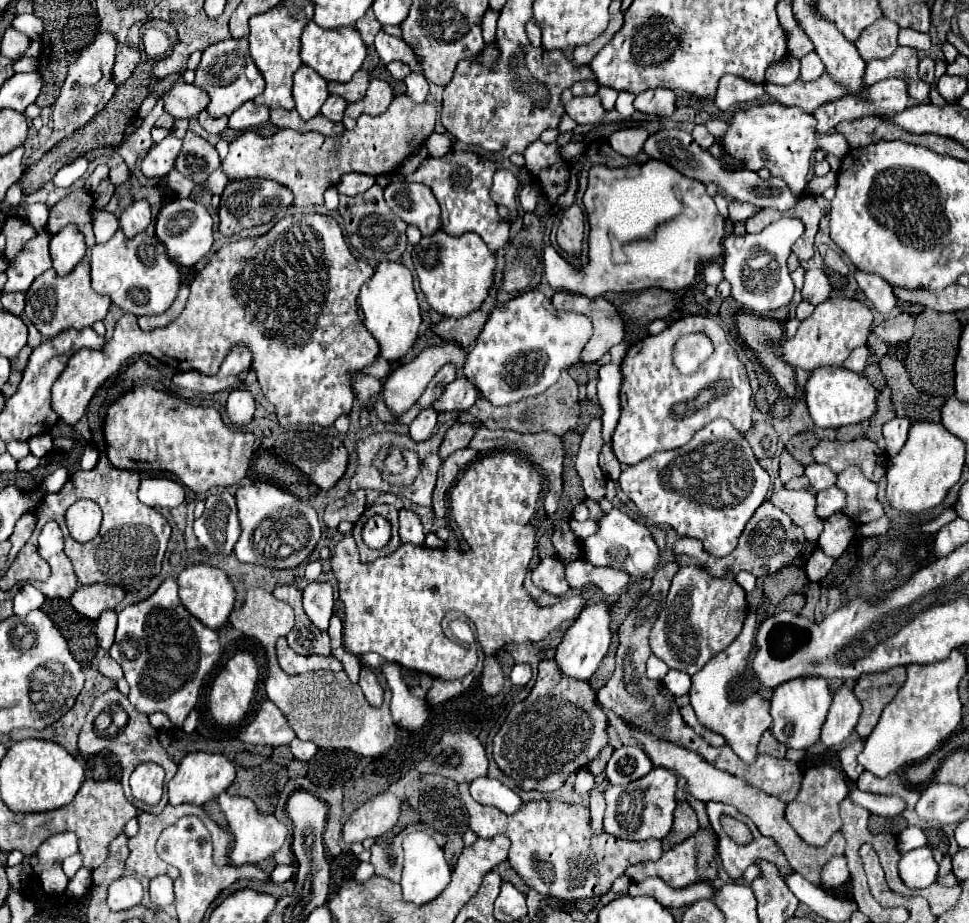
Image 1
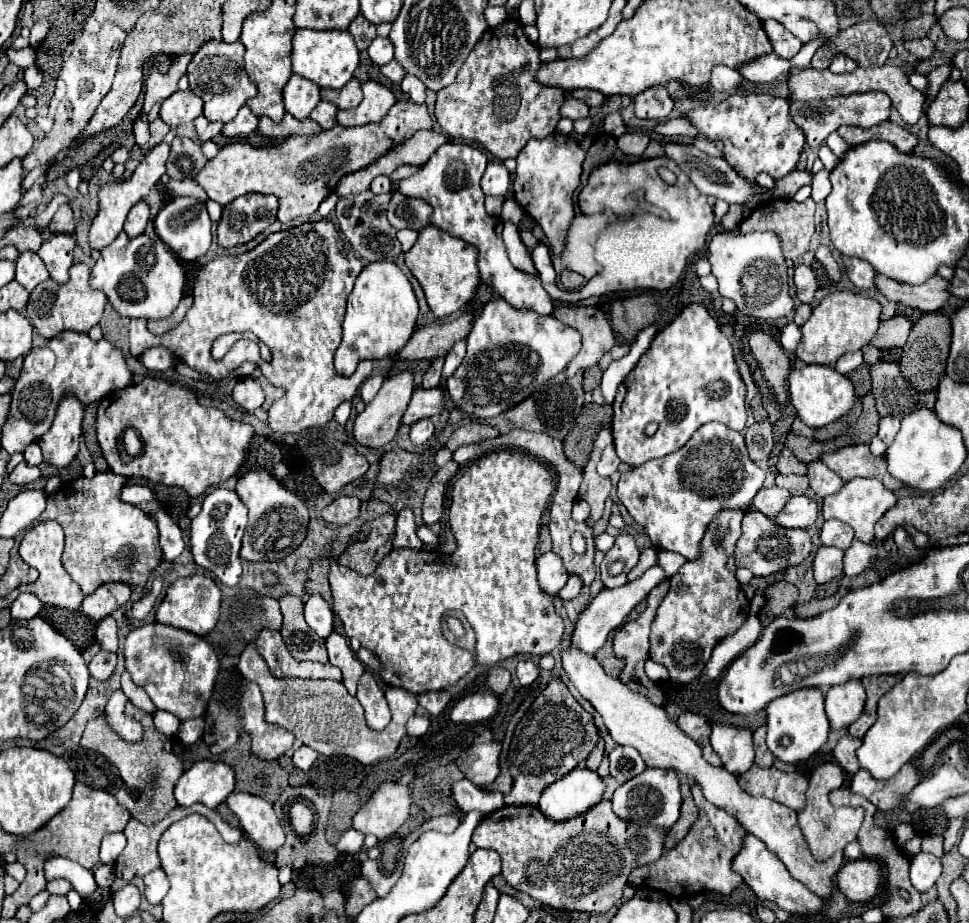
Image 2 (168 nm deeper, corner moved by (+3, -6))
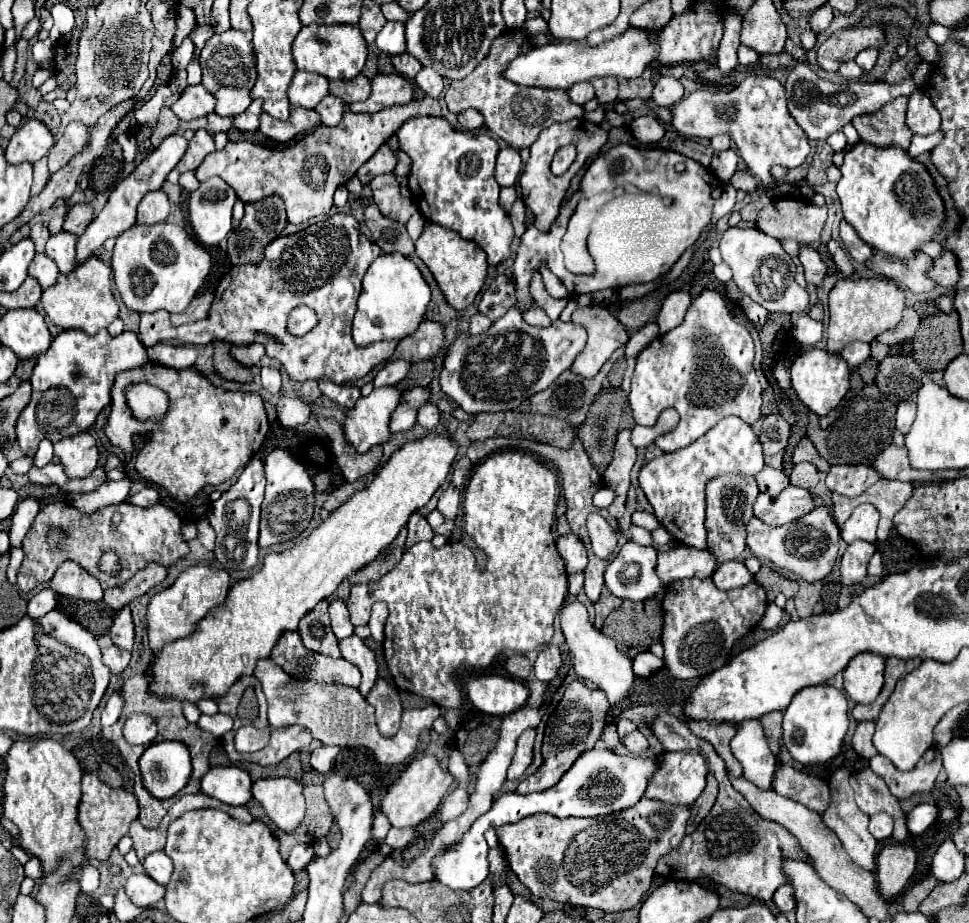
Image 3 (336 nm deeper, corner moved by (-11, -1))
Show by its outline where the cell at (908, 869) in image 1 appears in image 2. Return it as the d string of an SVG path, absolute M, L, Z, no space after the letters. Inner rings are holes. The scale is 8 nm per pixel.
M918 853L910 863L910 879L918 891L928 891L942 873L942 861L932 853Z

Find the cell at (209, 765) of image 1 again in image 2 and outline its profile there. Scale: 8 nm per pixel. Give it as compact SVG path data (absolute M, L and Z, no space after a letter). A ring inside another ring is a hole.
M198 761L182 773L174 787L178 805L202 803L216 809L234 791L234 771L222 761Z

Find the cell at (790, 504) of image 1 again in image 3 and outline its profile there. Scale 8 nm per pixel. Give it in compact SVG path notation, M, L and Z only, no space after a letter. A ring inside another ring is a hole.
M766 466L758 476L756 476L756 482L758 482L758 488L760 492L768 494L768 496L776 496L780 494L784 488L790 486L790 478L784 474L784 472L778 472L770 466Z

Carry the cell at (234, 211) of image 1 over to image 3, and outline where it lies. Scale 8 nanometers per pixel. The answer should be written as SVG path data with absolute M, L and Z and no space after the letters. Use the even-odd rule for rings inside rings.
M268 196L260 202L246 204L244 218L236 234L228 238L228 256L232 264L258 264L264 258L264 248L286 226L286 208L280 196Z

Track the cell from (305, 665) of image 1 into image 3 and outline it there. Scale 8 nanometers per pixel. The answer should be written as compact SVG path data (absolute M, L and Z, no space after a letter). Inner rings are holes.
M284 632L270 658L294 678L308 678L316 682L334 682L358 688L360 670L344 658L330 658L316 654L302 644L298 632Z

